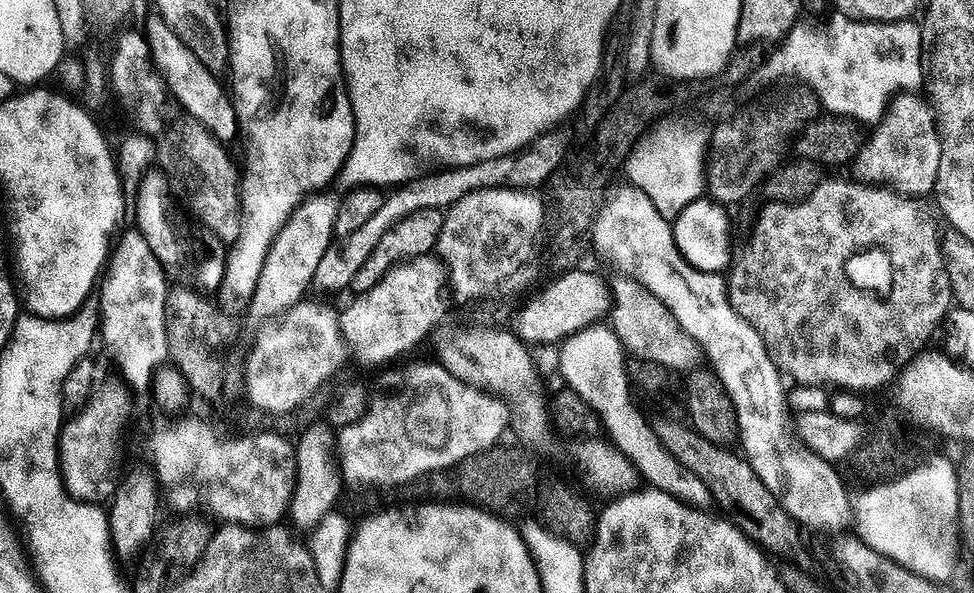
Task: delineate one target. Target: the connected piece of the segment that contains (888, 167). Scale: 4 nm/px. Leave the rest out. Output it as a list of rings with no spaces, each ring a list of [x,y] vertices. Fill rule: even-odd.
[[[899,93],[889,101],[870,138],[870,151],[861,153],[860,162],[874,170],[886,172],[889,183],[914,194],[926,189],[929,191],[935,185],[940,166],[941,140],[939,127],[928,102],[921,95],[918,97],[908,93]]]

